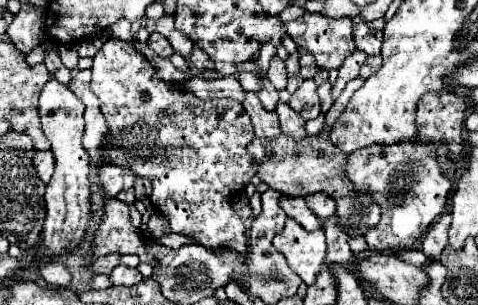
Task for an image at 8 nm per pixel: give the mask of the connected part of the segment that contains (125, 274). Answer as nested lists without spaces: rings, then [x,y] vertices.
[[[120,264],[112,270],[110,278],[116,286],[132,286],[132,284],[138,284],[142,280],[142,274],[136,268],[128,268],[128,266]]]

